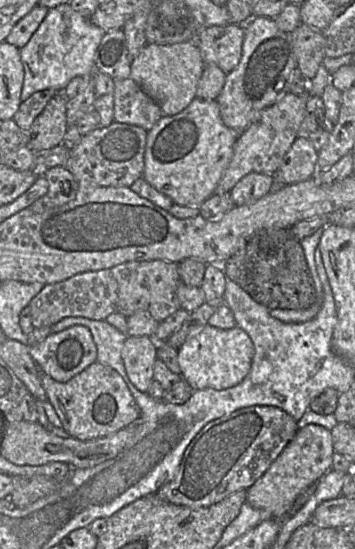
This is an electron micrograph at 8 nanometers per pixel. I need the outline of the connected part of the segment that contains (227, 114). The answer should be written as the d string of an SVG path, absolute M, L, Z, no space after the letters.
M253 16L244 25L241 59L237 67L226 75L223 89L216 99L223 123L238 133L256 122L262 110L288 93L288 79L296 68L290 33L279 29L274 19Z

